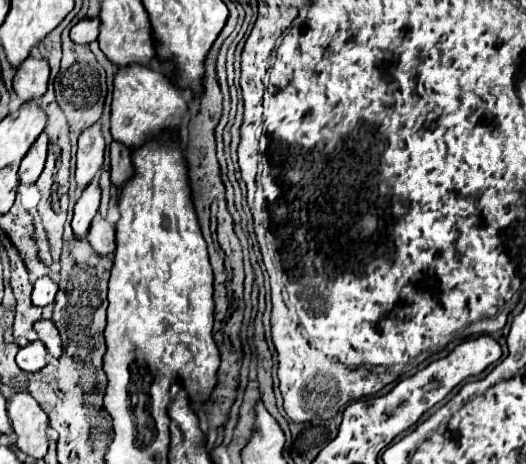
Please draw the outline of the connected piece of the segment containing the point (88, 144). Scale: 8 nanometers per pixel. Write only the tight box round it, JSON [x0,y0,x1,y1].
[76,123,104,195]

